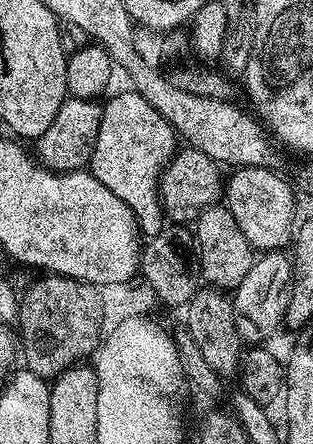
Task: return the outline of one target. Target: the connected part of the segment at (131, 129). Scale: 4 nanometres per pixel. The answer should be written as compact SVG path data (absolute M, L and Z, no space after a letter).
M135 89L125 90L124 94L112 93L102 103L101 132L97 132L89 172L101 180L117 200L125 200L125 204L129 204L140 235L150 240L165 228L165 215L159 201L159 177L175 155L177 135L153 104L143 100Z

